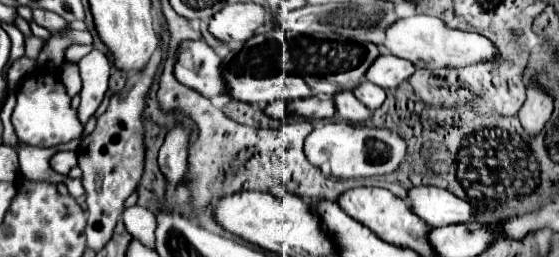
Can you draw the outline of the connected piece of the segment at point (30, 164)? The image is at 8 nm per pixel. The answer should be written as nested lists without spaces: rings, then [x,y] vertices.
[[[19,145],[17,153],[23,179],[53,183],[53,169],[49,167],[49,157],[53,155],[53,149],[35,149],[31,145]]]

